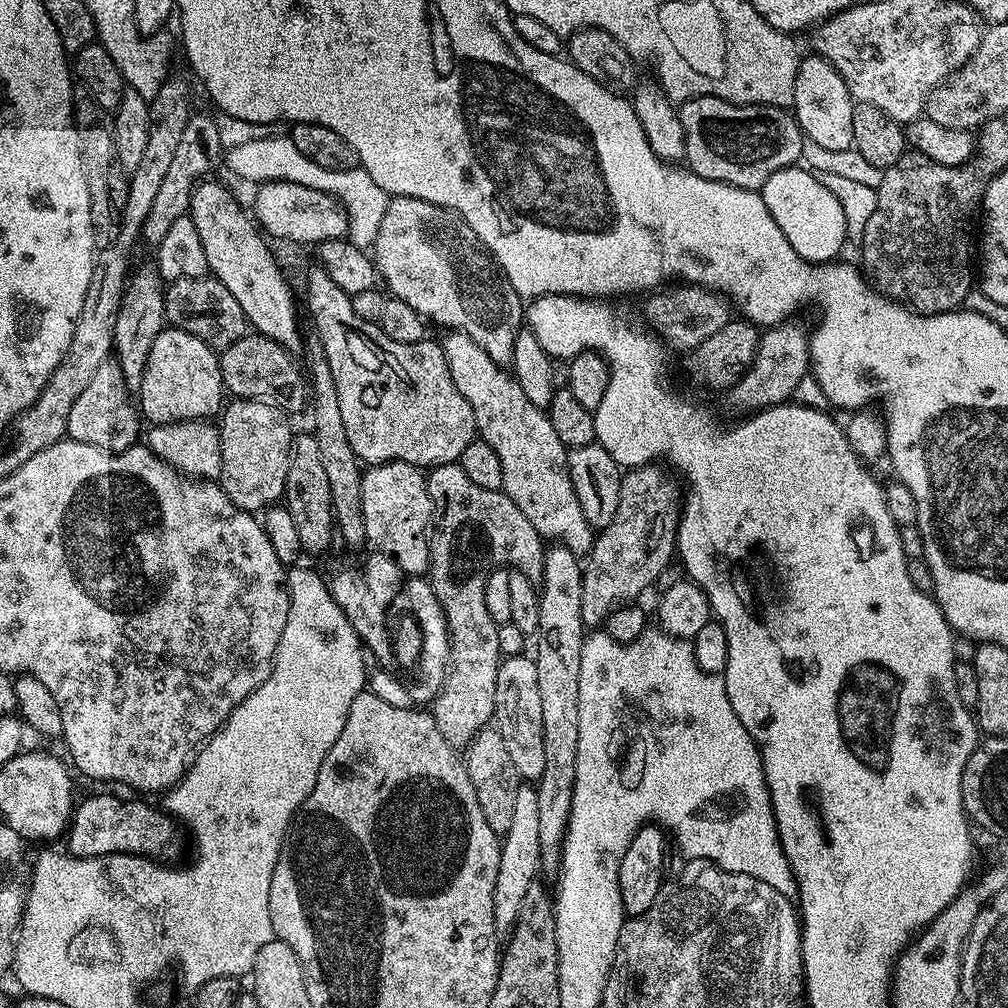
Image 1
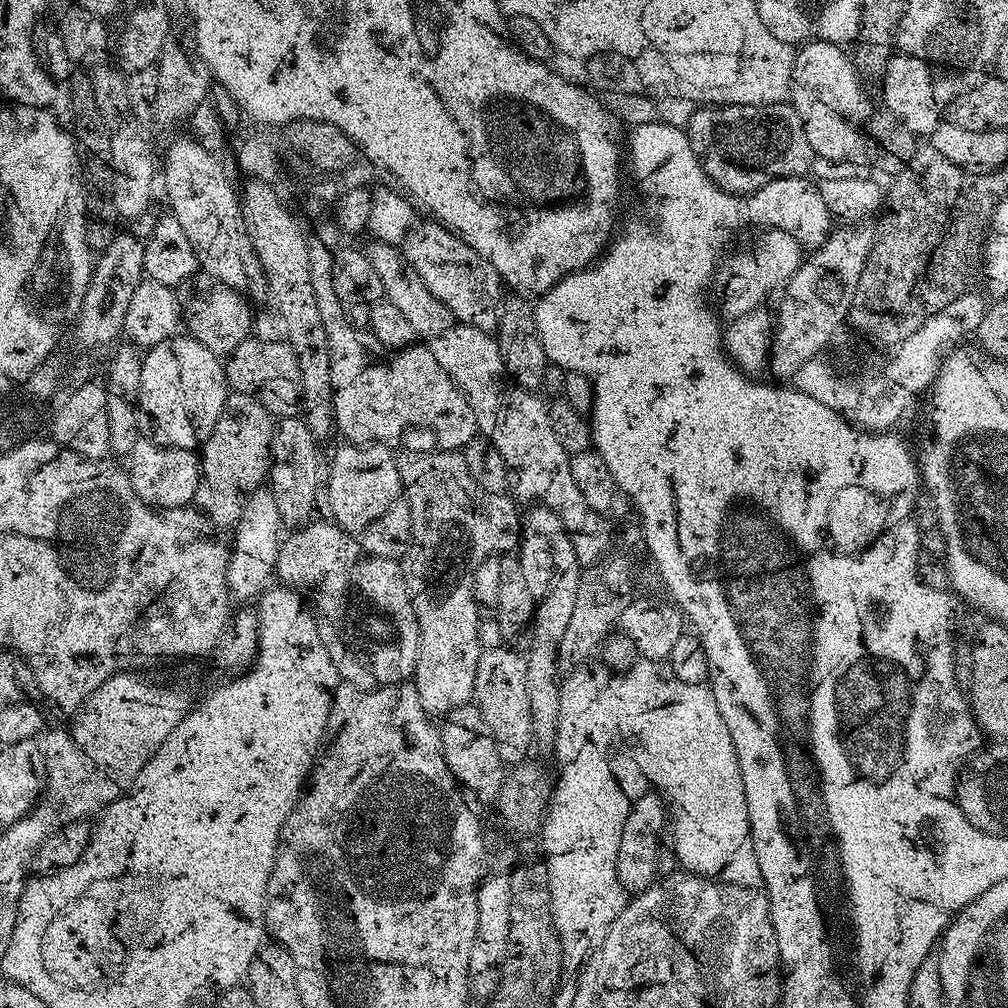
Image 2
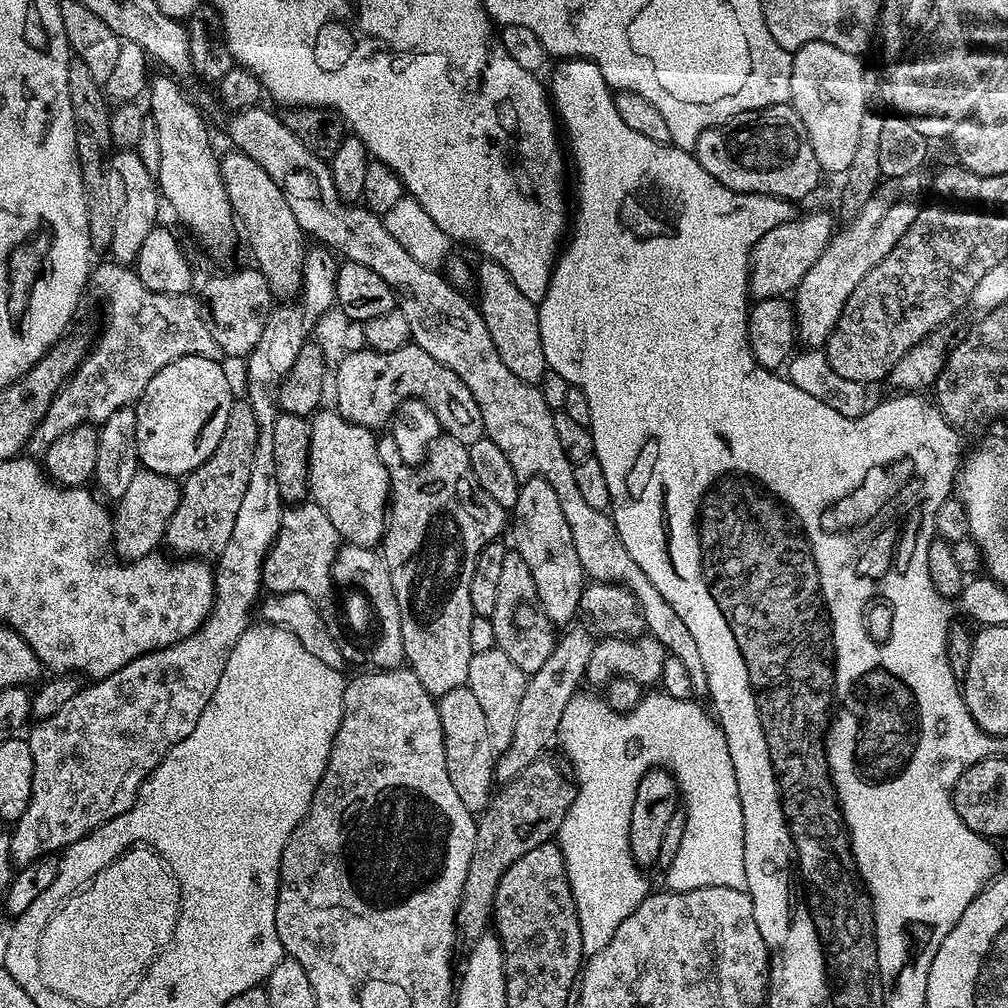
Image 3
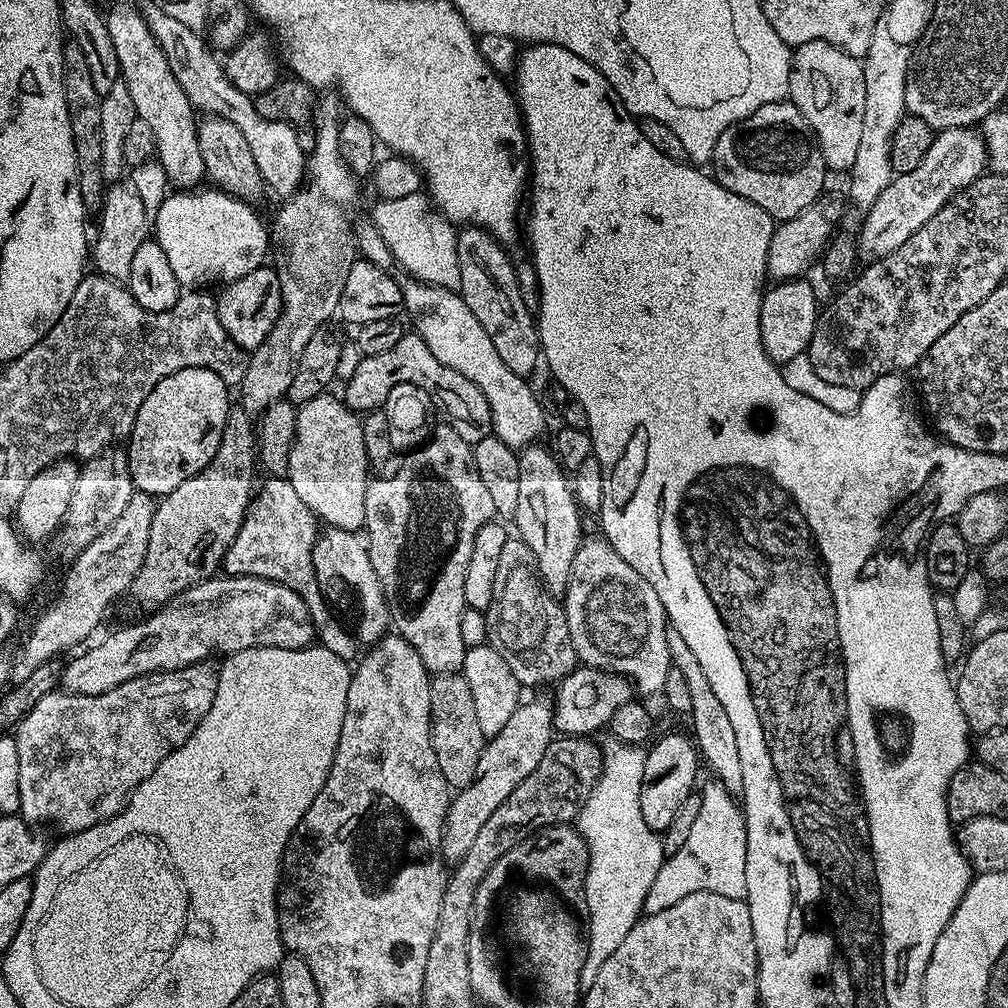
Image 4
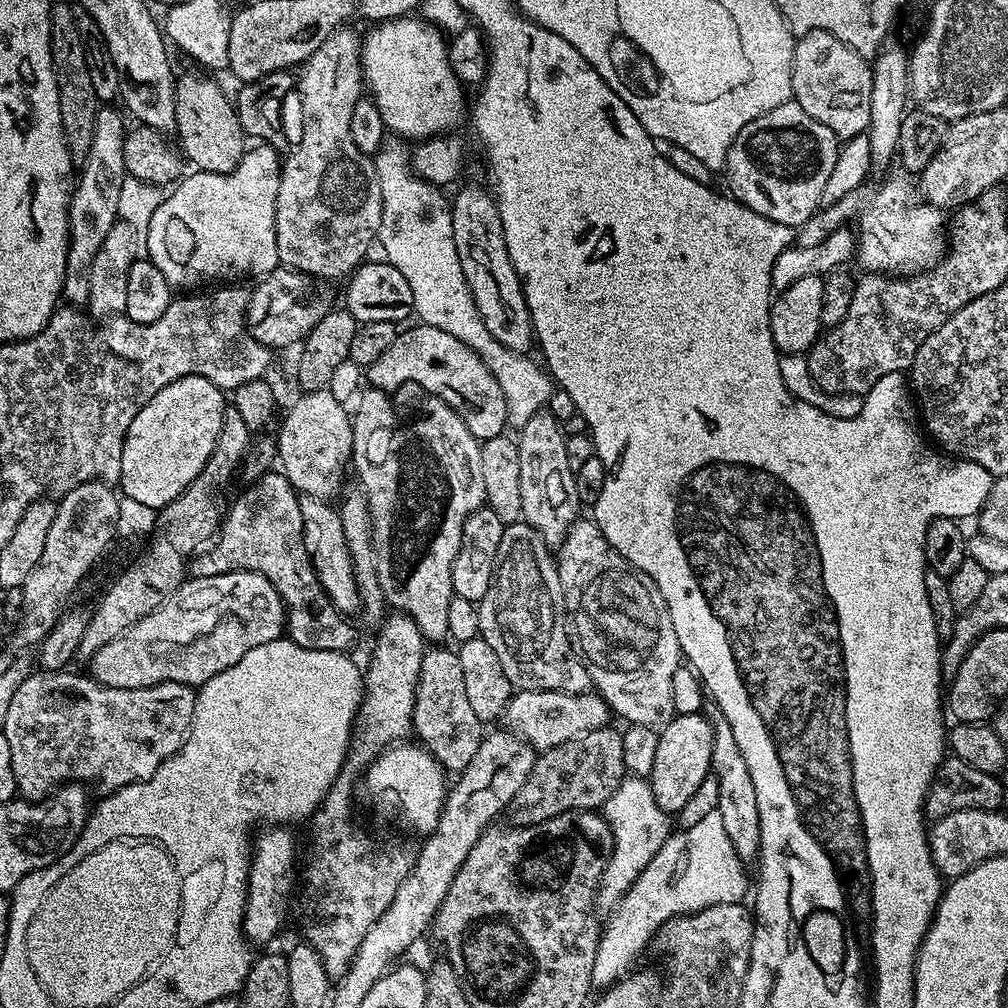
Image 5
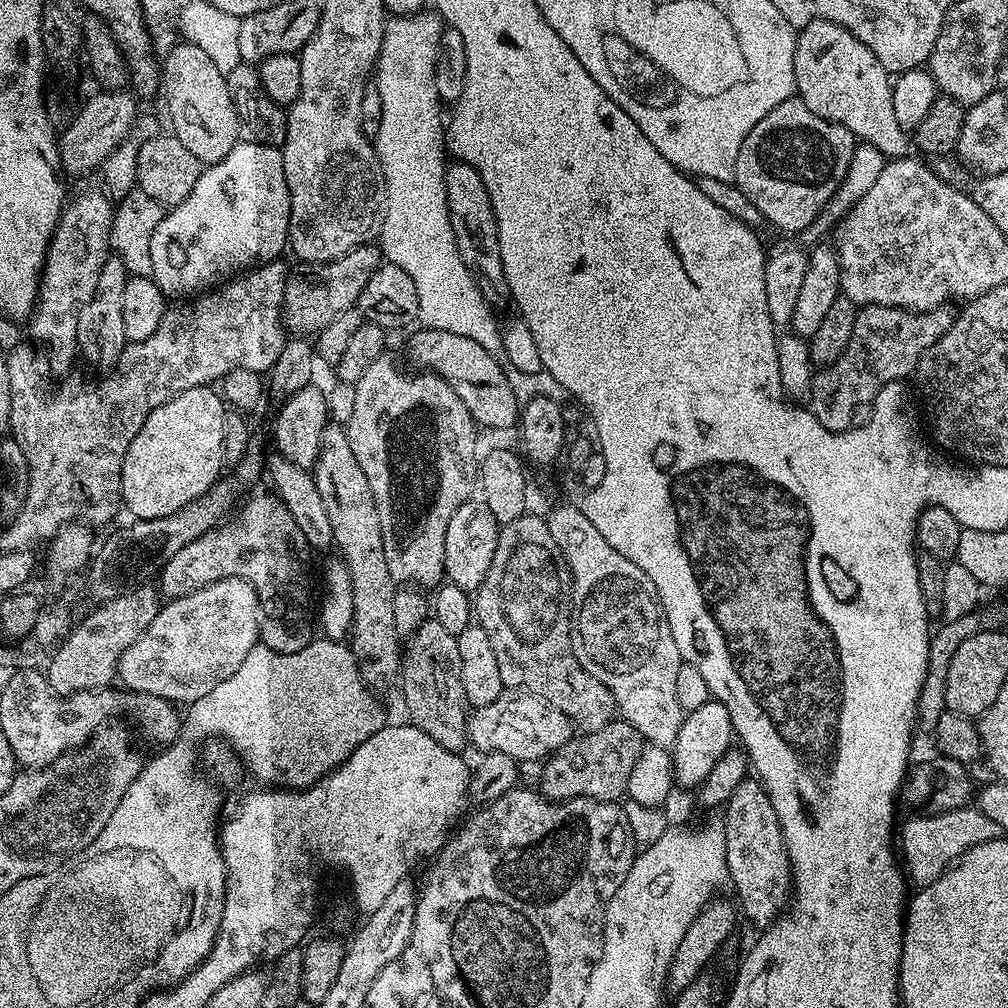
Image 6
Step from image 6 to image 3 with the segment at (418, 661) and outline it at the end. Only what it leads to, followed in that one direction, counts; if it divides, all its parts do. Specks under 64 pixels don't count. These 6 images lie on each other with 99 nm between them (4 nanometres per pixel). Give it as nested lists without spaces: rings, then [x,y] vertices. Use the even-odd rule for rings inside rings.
[[[467,686],[450,690],[439,697],[438,707],[442,734],[444,735],[444,753],[446,754],[446,770],[450,774],[450,783],[462,806],[474,814],[479,814],[488,806],[494,795],[494,777],[496,775],[497,753],[490,746],[490,733],[486,731],[486,717],[482,714],[482,706],[478,698]]]

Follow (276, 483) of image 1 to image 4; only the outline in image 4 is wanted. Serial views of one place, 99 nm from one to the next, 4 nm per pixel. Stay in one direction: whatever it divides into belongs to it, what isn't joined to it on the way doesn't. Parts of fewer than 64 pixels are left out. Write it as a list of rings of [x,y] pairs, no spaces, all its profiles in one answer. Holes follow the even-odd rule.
[[[242,406],[229,407],[226,426],[222,430],[222,438],[218,442],[218,450],[214,454],[214,458],[210,458],[210,462],[201,472],[194,474],[190,478],[186,478],[186,482],[182,482],[182,486],[178,486],[178,490],[170,490],[170,494],[166,494],[156,505],[156,509],[154,510],[154,522],[150,522],[150,543],[146,546],[146,554],[142,558],[142,566],[138,570],[138,574],[134,578],[130,589],[130,596],[133,596],[142,607],[148,608],[144,610],[159,609],[161,606],[177,599],[187,588],[193,588],[194,585],[201,584],[204,580],[211,580],[217,575],[218,569],[223,565],[224,556],[228,553],[228,548],[234,542],[234,538],[242,526],[244,515],[248,512],[248,505],[254,495],[254,484],[252,488],[252,471],[254,471],[255,468],[258,468],[257,425],[254,423],[253,417],[249,416],[248,411]]]

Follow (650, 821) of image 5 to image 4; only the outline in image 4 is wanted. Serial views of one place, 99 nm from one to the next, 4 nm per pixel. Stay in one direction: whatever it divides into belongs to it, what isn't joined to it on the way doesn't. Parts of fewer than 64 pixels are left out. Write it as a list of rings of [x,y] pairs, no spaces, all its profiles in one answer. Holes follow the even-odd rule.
[[[611,743],[603,745],[604,765],[596,777],[592,793],[580,807],[580,815],[574,821],[588,853],[588,868],[584,871],[588,953],[580,975],[580,983],[584,986],[598,978],[602,962],[618,950],[618,945],[640,919],[648,887],[650,882],[654,882],[651,866],[641,863],[644,856],[659,853],[662,848],[661,837],[649,832],[646,822],[642,822],[640,779],[645,749],[631,744]]]

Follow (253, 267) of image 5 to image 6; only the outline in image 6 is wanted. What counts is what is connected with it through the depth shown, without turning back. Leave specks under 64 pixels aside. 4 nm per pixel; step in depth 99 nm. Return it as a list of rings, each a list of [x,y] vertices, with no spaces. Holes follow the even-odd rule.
[[[239,142],[221,161],[201,171],[194,190],[186,194],[181,204],[173,204],[165,211],[158,230],[154,230],[154,238],[150,238],[151,277],[165,297],[192,298],[203,294],[261,264],[273,263],[279,257],[276,255],[285,251],[290,226],[290,190],[286,186],[283,157],[280,148]]]

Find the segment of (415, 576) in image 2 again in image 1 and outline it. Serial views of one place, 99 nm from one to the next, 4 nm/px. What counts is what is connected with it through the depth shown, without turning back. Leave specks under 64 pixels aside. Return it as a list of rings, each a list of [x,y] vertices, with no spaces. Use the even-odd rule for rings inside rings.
[[[459,463],[437,464],[427,473],[426,479],[432,503],[438,506],[438,515],[428,537],[430,558],[426,574],[432,583],[434,594],[444,607],[450,633],[452,663],[447,680],[430,704],[430,711],[448,745],[464,750],[471,745],[478,733],[485,731],[495,717],[498,626],[490,619],[486,610],[484,583],[494,569],[505,565],[520,569],[530,578],[539,577],[543,571],[546,548],[545,545],[542,546],[543,537],[534,530],[533,523],[503,490],[492,491],[482,486],[474,486],[474,482],[466,478],[466,470],[462,470]]]

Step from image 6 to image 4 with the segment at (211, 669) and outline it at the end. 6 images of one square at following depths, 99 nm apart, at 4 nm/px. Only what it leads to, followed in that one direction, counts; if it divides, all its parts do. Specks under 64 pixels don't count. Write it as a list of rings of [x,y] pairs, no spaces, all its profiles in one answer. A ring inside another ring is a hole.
[[[224,574],[204,580],[145,616],[148,617],[137,624],[128,624],[110,633],[101,644],[77,651],[71,657],[73,660],[63,665],[59,687],[65,692],[87,696],[106,694],[106,690],[136,676],[174,672],[207,661],[211,652],[231,654],[243,648],[307,648],[316,640],[306,602],[302,602],[290,586],[257,576]]]

